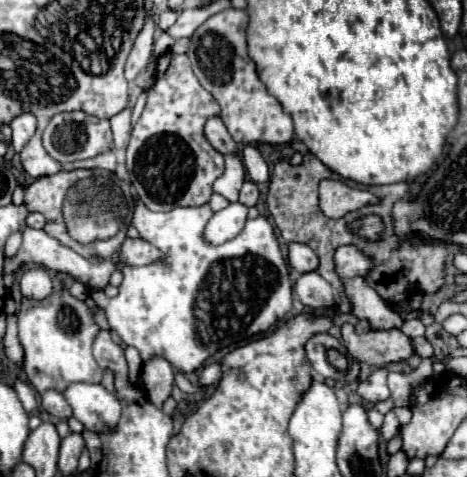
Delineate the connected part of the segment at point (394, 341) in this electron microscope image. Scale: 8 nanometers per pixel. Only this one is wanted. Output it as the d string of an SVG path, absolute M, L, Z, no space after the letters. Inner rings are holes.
M343 324L341 334L349 354L369 366L383 368L393 362L405 362L415 354L411 338L397 328L357 334L353 324Z

